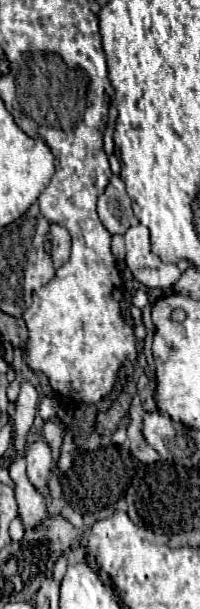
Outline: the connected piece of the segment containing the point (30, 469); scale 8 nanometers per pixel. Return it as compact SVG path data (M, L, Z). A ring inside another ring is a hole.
M43 439L29 443L27 447L27 477L39 489L47 485L47 475L53 469L51 451Z

